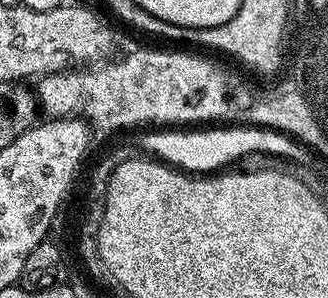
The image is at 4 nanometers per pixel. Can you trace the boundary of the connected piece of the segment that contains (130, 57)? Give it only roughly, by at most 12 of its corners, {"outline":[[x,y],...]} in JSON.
{"outline":[[189,50],[129,52],[36,81],[46,117],[117,132],[229,112]]}

